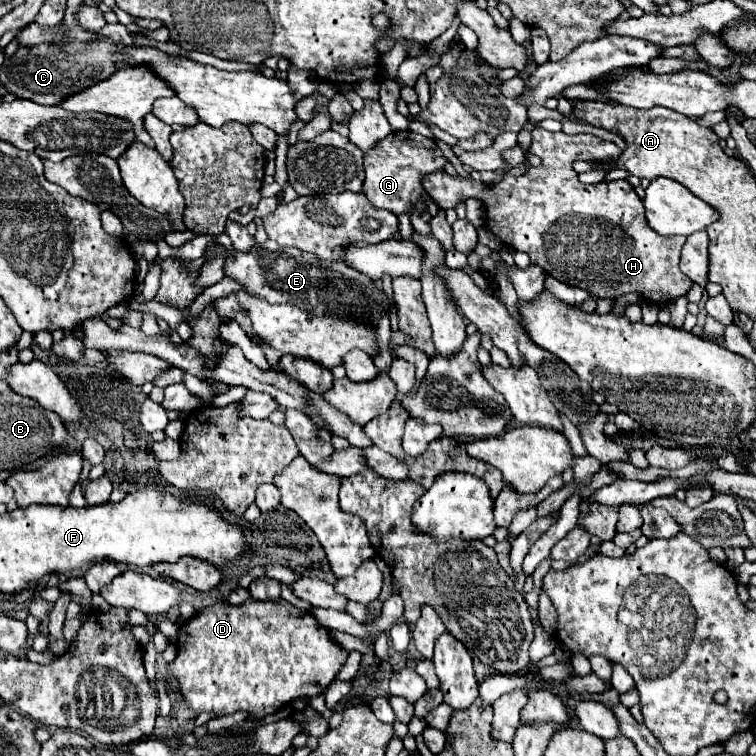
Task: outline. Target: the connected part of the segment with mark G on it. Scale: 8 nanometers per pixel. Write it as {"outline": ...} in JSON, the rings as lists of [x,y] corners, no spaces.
{"outline":[[[412,131],[390,133],[386,139],[378,141],[378,147],[374,147],[374,151],[368,151],[364,155],[364,167],[366,167],[364,193],[372,205],[380,209],[388,209],[396,215],[404,211],[410,213],[412,203],[416,203],[418,209],[424,211],[426,203],[420,195],[424,189],[422,177],[444,169],[444,165],[446,165],[446,159],[432,139],[426,139]]]}

